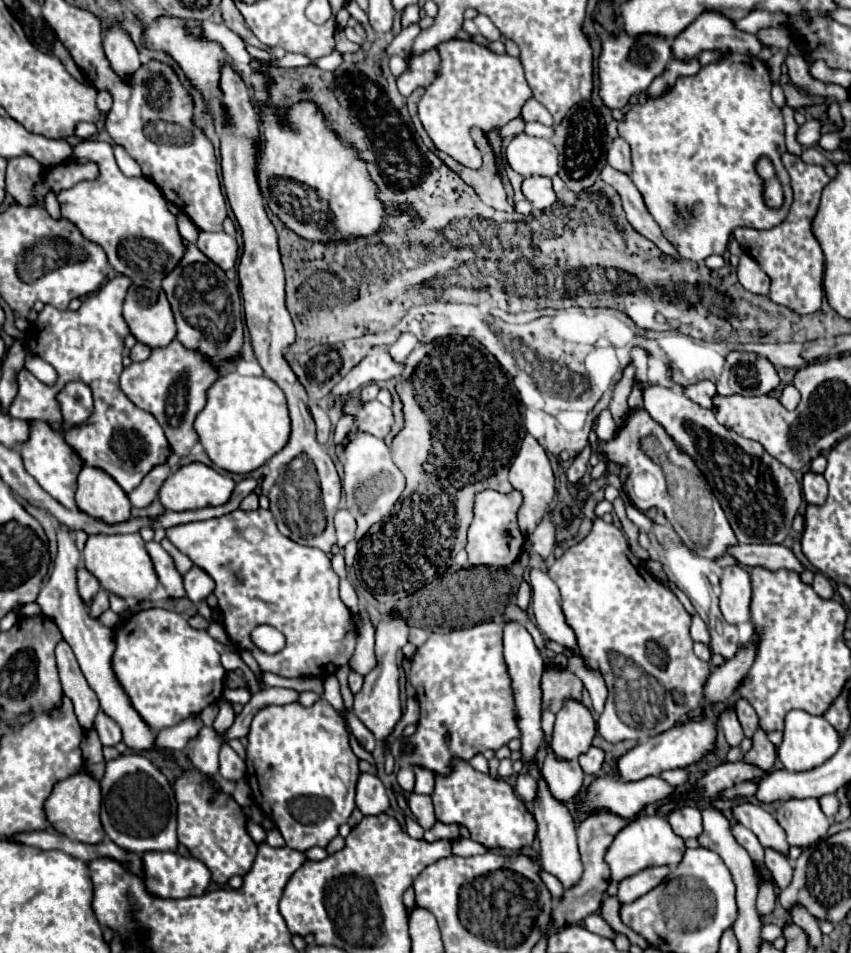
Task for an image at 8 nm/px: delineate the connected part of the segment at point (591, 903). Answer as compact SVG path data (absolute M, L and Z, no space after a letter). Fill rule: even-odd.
M591 813L587 819L581 821L579 829L577 829L577 839L579 839L579 853L583 859L583 879L579 885L575 885L573 889L567 889L563 899L553 907L553 923L557 925L575 925L579 921L583 921L587 915L597 913L601 899L607 891L609 885L609 869L607 863L603 859L607 847L611 845L613 837L627 825L627 819L615 815L615 813Z

